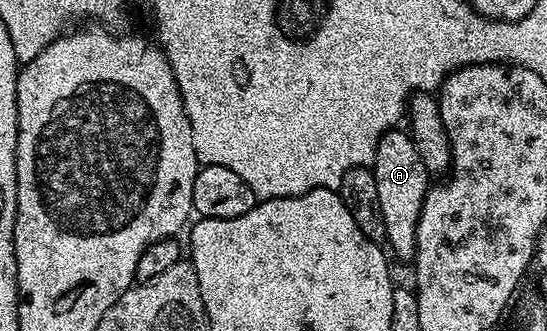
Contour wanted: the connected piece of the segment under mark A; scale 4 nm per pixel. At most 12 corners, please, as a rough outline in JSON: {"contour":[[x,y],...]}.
{"contour":[[409,131],[376,146],[389,251],[413,261],[432,186]]}

